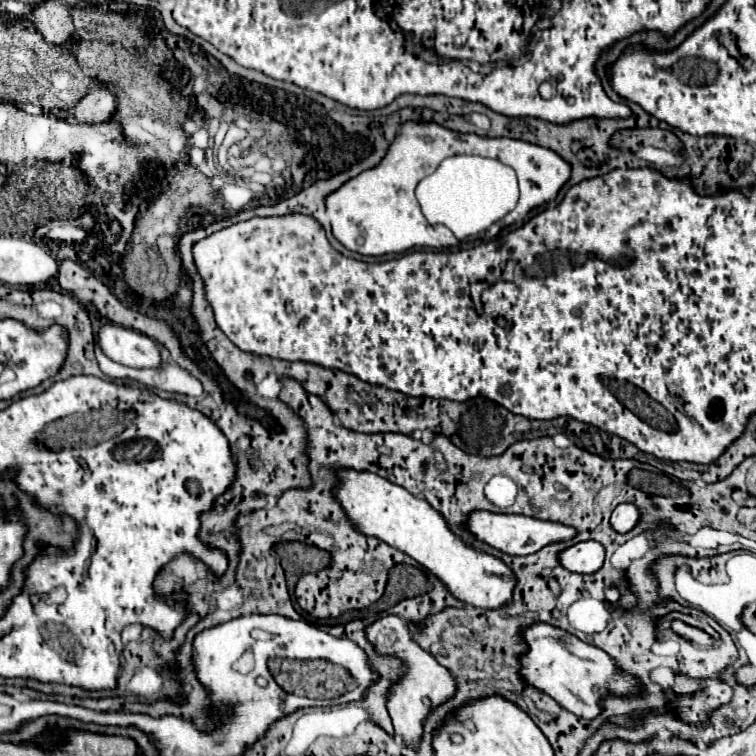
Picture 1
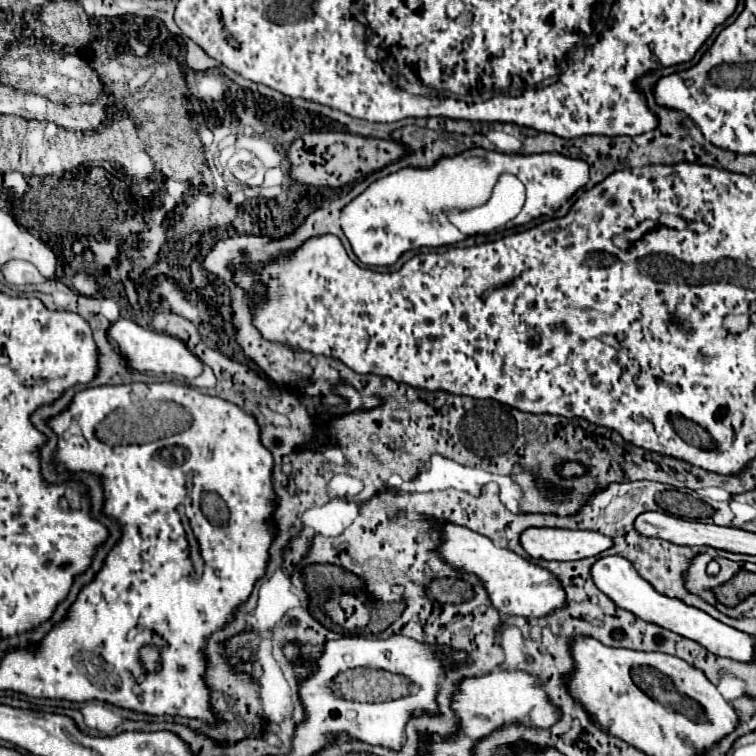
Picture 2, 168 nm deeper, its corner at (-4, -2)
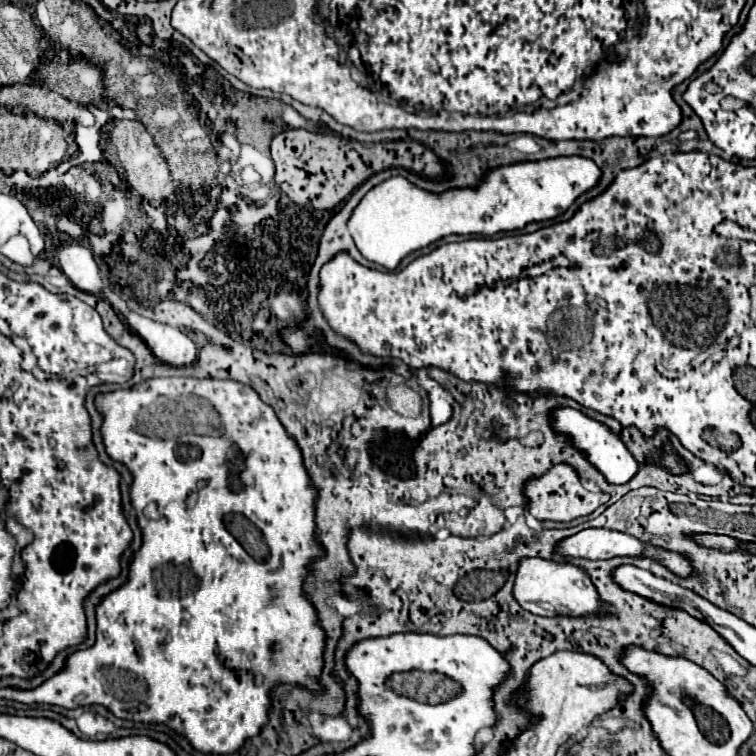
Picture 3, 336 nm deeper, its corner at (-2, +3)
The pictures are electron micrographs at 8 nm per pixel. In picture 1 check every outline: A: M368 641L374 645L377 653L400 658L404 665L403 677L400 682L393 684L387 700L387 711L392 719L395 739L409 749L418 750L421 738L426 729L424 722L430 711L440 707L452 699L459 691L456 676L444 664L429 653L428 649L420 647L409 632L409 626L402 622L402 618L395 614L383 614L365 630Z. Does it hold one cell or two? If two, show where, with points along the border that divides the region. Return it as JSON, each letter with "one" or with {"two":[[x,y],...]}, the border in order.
{"A":"one"}

